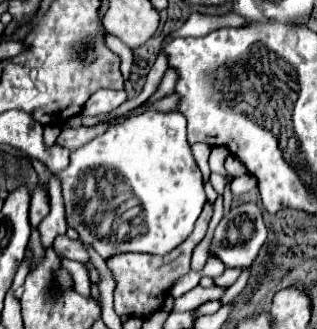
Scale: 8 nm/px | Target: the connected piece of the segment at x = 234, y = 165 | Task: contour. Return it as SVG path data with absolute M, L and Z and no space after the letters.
M228 156L228 160L226 160L226 164L224 164L224 166L226 166L226 172L228 172L230 176L234 176L234 178L248 174L248 170L244 168L244 164L242 164L242 160L240 160L240 158Z

